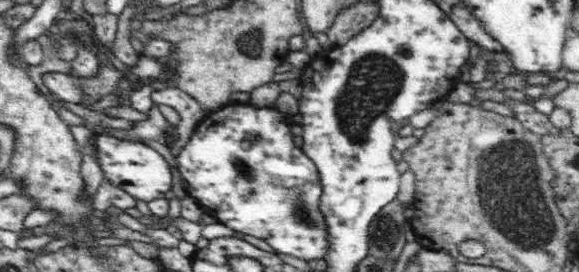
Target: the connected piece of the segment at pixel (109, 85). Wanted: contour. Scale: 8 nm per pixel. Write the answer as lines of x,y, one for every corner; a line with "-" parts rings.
101,63
99,72
89,78
77,78
61,72
45,73
42,81
63,101
79,104
93,104
103,96
113,93
123,72

